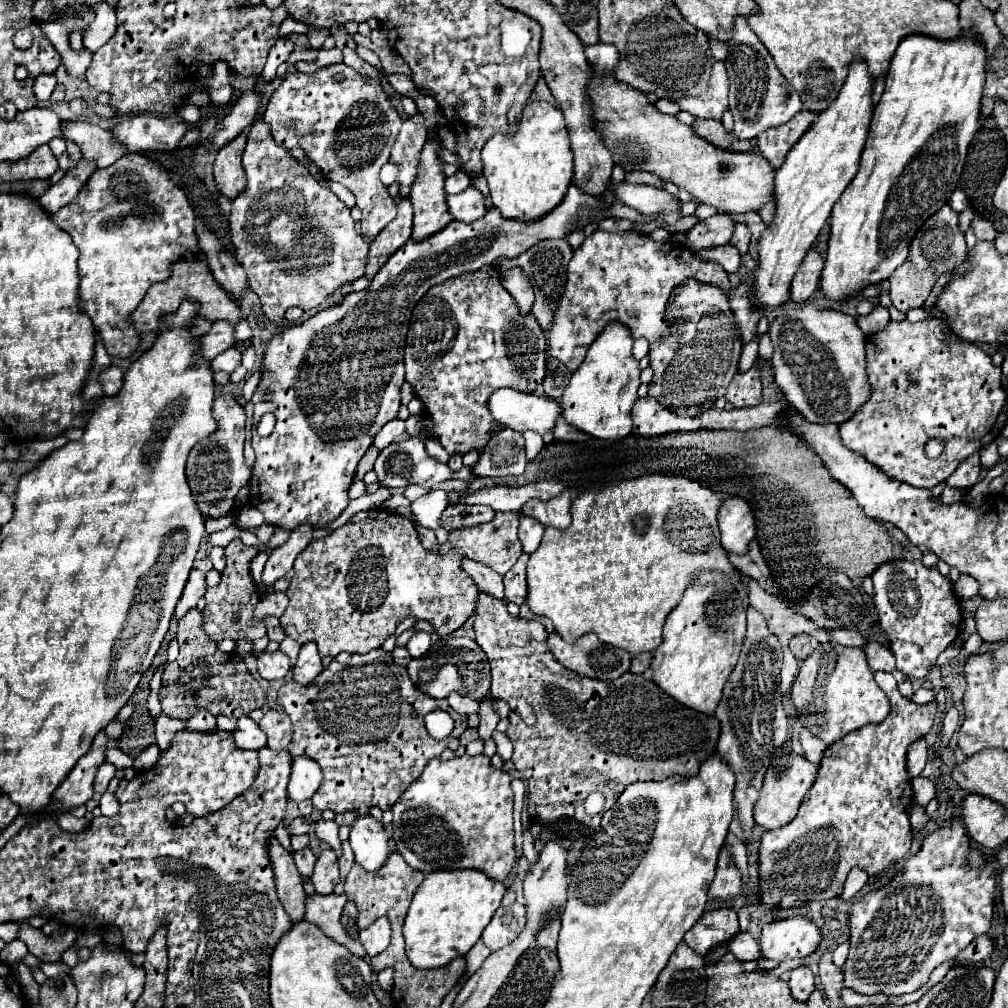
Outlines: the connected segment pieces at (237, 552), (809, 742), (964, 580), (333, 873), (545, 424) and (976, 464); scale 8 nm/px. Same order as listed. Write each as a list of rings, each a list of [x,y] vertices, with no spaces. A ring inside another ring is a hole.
[[[234,538],[228,546],[226,546],[226,570],[222,572],[222,582],[216,588],[208,588],[206,590],[206,608],[204,608],[204,630],[208,632],[208,636],[212,640],[224,640],[224,638],[250,638],[250,640],[258,640],[266,634],[264,624],[254,622],[252,612],[256,608],[256,604],[260,602],[260,590],[256,586],[256,582],[250,576],[250,562],[254,560],[254,556],[260,552],[258,546],[246,546],[240,538]],[[240,614],[240,620],[234,622],[232,616]]]
[[[802,728],[802,732],[800,732],[800,742],[802,742],[802,748],[804,748],[804,756],[814,764],[818,764],[822,760],[824,750],[828,748],[820,738],[810,734],[810,730],[806,730],[806,728]]]
[[[962,574],[960,580],[956,582],[954,590],[956,590],[956,594],[958,594],[960,598],[972,598],[972,596],[978,594],[978,582],[976,582],[972,576]]]
[[[328,848],[316,860],[316,868],[314,868],[314,874],[312,874],[312,884],[314,884],[318,894],[332,894],[338,880],[340,880],[340,876],[338,876],[336,854],[334,854],[334,850]]]
[[[512,388],[496,390],[488,402],[488,408],[496,422],[520,434],[526,430],[534,430],[540,436],[552,432],[556,420],[562,416],[560,402]]]
[[[976,452],[956,468],[956,472],[946,480],[946,486],[970,490],[980,480],[982,480],[982,466],[980,466],[980,458]]]

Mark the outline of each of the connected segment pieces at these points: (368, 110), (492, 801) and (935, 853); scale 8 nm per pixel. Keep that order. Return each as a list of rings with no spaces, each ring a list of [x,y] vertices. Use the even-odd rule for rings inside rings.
[[[346,64],[320,68],[314,74],[294,72],[288,74],[280,88],[274,92],[262,120],[266,120],[266,124],[270,126],[270,134],[278,146],[302,148],[328,180],[342,184],[354,194],[356,206],[362,210],[362,234],[374,238],[388,226],[388,222],[396,218],[398,210],[386,186],[380,182],[380,168],[390,160],[390,150],[402,126],[402,118],[398,116],[378,82],[360,76]]]
[[[460,756],[448,762],[430,760],[420,778],[394,804],[394,842],[404,860],[428,874],[436,870],[482,870],[488,878],[504,880],[514,864],[512,776],[496,770],[490,758]]]
[[[950,818],[944,826],[924,836],[918,854],[910,856],[904,868],[882,888],[870,890],[860,896],[850,908],[850,952],[844,972],[844,986],[864,996],[902,996],[922,988],[930,972],[946,960],[956,958],[976,936],[990,930],[994,918],[996,900],[996,868],[986,862],[978,870],[968,866],[968,854],[972,842],[966,834],[966,826],[958,818]],[[922,950],[928,950],[922,962]]]

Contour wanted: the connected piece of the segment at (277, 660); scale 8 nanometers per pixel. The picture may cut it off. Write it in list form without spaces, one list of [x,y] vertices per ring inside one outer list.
[[[260,652],[258,674],[266,680],[282,680],[290,672],[290,658],[284,652]]]

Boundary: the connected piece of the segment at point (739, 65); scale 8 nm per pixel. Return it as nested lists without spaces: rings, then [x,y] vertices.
[[[736,18],[734,36],[728,42],[726,68],[730,78],[730,112],[734,114],[734,136],[738,140],[752,140],[762,130],[782,126],[802,110],[800,94],[780,74],[766,46],[752,32],[746,18]]]

